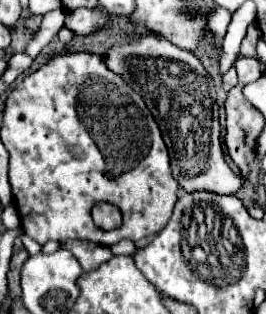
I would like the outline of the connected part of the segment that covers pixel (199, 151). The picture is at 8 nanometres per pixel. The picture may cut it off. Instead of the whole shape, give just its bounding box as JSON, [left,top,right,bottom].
[105,37,245,195]

